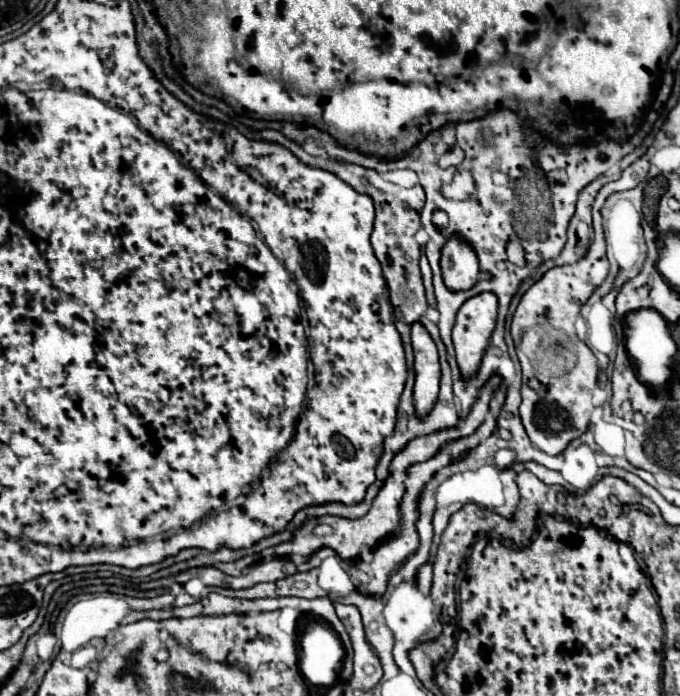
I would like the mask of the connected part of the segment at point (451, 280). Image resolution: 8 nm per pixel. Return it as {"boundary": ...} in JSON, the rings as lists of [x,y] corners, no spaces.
{"boundary":[[[454,236],[442,248],[442,276],[450,290],[468,290],[478,280],[478,256],[472,246]]]}

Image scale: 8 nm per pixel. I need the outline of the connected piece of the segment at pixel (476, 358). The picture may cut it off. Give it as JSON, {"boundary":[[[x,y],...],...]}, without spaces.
{"boundary":[[[490,292],[476,294],[460,306],[452,330],[452,340],[456,348],[456,360],[464,376],[470,376],[478,370],[490,334],[496,326],[496,316],[498,296]]]}

